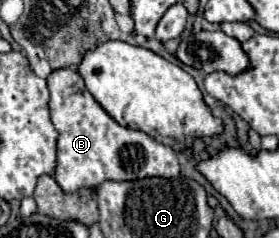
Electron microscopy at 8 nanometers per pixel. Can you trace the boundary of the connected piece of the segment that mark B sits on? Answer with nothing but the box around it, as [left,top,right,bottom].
[47,69,177,193]

